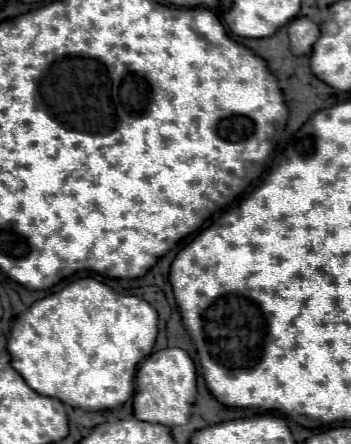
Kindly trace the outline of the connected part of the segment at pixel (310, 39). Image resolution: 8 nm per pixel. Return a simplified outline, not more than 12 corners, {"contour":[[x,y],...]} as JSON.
{"contour":[[305,16],[291,20],[287,34],[295,56],[309,56],[319,26]]}

